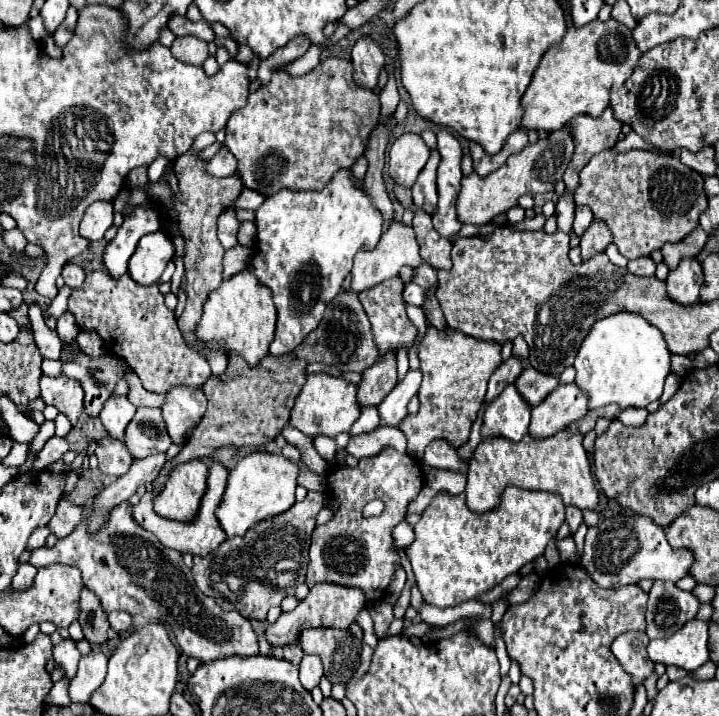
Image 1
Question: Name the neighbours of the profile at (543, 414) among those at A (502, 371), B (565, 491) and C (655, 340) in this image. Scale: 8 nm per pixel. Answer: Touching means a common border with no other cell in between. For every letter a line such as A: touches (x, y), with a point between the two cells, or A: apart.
A: apart
B: touches (547, 436)
C: touches (583, 393)

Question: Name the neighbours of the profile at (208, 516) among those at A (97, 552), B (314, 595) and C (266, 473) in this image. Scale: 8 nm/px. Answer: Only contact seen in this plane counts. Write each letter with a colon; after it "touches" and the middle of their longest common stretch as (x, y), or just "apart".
A: touches (152, 533)
B: apart
C: touches (218, 505)

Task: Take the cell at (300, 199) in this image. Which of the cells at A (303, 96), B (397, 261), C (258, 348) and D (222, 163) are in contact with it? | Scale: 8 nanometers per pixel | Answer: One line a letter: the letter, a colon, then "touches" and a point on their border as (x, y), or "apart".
A: touches (308, 190)
B: touches (365, 250)
C: touches (272, 302)
D: apart

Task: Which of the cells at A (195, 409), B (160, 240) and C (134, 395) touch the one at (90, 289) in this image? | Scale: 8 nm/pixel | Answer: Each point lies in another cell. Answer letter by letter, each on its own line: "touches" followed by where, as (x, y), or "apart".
A: touches (182, 385)
B: touches (138, 282)
C: touches (142, 383)

